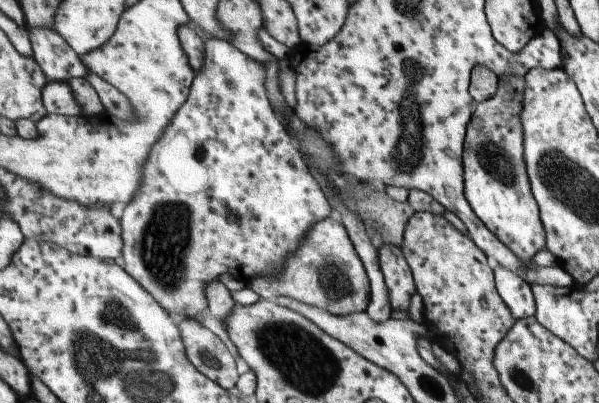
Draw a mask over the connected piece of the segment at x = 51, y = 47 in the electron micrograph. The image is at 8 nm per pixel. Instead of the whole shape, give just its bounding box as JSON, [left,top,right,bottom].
[29,27,91,82]

